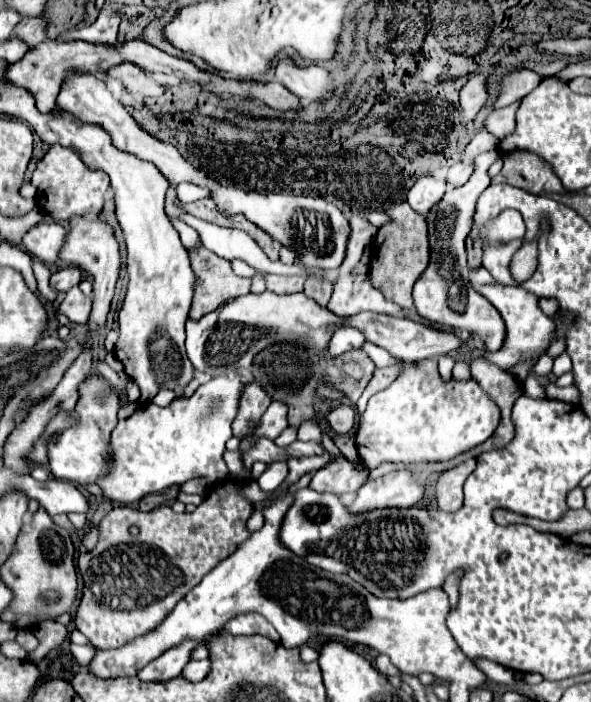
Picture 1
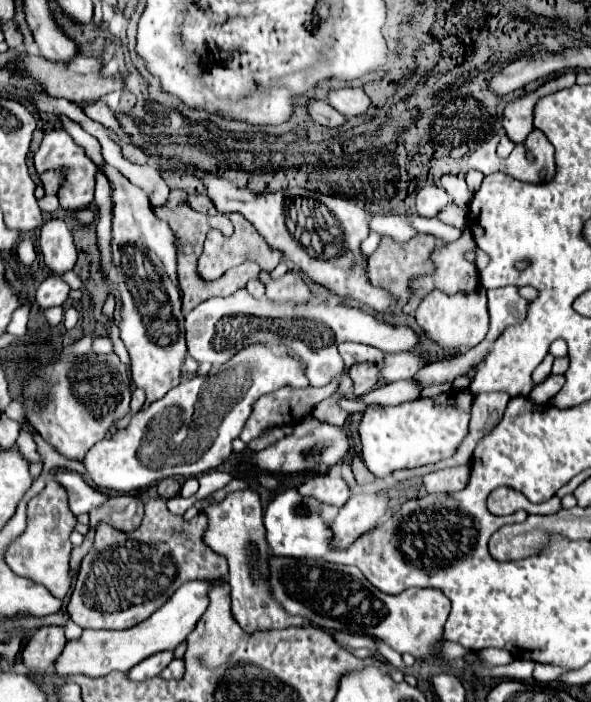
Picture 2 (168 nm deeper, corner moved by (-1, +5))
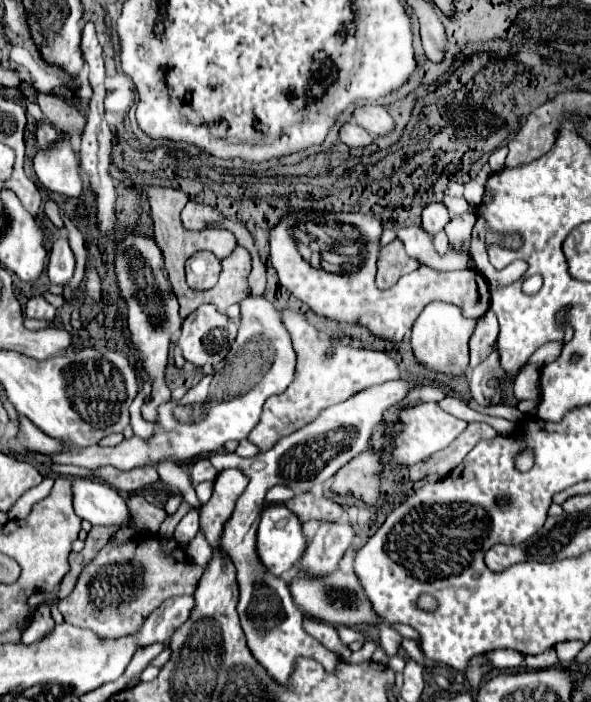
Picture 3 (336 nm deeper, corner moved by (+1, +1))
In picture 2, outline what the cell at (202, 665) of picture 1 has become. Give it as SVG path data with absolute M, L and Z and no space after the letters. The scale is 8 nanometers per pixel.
M171 660L169 666L159 676L161 678L181 678L183 676L183 660Z

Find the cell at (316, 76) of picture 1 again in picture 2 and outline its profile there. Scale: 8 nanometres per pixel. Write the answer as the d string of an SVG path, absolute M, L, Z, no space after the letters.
M339 88L329 92L329 104L345 116L365 116L371 98L361 88Z

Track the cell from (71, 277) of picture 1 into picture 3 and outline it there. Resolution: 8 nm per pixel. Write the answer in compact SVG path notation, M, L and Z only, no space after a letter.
M37 294L37 296L29 298L25 316L27 318L47 318L47 320L53 320L55 318L55 306L51 306L41 294Z

